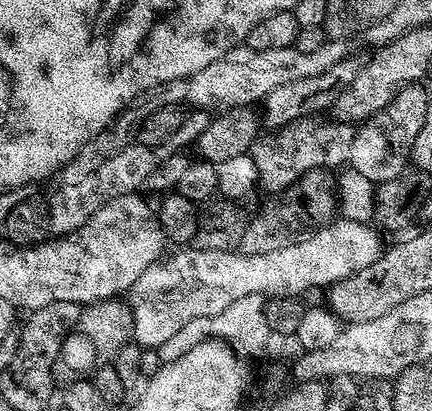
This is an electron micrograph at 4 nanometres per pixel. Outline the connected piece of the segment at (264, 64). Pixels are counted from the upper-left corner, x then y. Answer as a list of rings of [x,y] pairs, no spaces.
[[[327,39],[323,46],[317,51],[304,52],[296,47],[290,49],[248,49],[246,47],[236,47],[230,49],[221,59],[209,63],[209,67],[201,67],[192,77],[186,78],[187,101],[199,111],[226,111],[228,109],[242,109],[252,106],[255,102],[262,102],[273,91],[282,85],[290,85],[292,81],[304,81],[309,77],[316,77],[324,73],[329,67],[333,67],[337,62],[348,56],[349,47],[347,41],[332,41]]]

